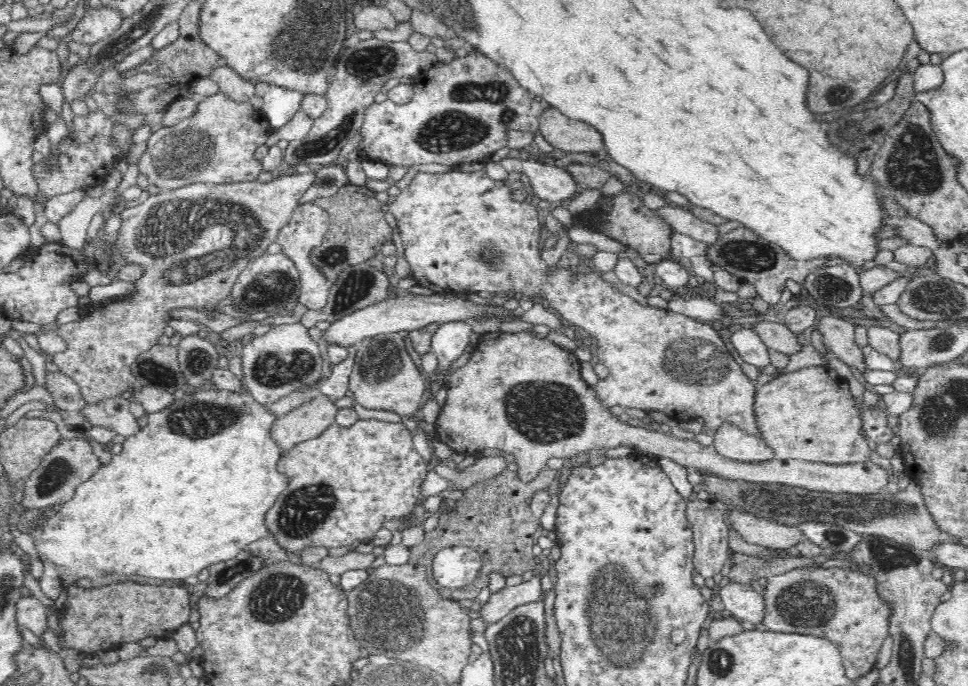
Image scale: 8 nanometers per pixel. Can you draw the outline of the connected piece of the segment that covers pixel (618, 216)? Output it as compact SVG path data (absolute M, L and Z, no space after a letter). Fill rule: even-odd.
M630 189L622 190L618 194L602 193L599 199L610 202L610 210L586 210L578 220L580 224L584 224L585 228L592 230L594 234L602 234L630 246L639 255L652 253L669 257L670 235L673 228L664 217L658 215L657 209L648 208L640 199L640 195L637 196Z

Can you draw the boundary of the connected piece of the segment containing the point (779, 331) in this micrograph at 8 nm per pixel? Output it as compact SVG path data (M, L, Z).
M758 317L754 320L750 328L762 339L762 342L768 348L776 349L788 353L788 356L794 352L802 351L802 345L794 334L784 323L770 322Z

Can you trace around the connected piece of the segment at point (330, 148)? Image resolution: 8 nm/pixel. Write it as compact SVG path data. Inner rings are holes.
M372 39L350 43L348 47L344 46L340 51L340 58L335 64L336 72L325 92L326 110L313 118L312 128L306 132L304 138L288 142L288 146L282 152L283 167L294 166L300 162L314 168L338 164L339 153L342 146L346 144L344 142L346 134L358 130L358 124L362 124L363 121L364 111L375 102L374 92L370 90L368 82L372 82L372 78L378 78L378 76L408 80L420 76L423 70L437 62L436 54L428 51L416 51L406 42L384 42ZM370 62L374 62L372 68L376 68L376 70L370 70ZM380 70L388 70L388 72L380 72ZM374 72L378 72L378 74L374 74Z

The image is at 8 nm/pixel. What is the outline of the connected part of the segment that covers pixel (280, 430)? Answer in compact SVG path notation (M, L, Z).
M316 393L308 402L292 409L271 422L270 438L284 456L298 441L317 437L330 423L336 412L334 399Z

